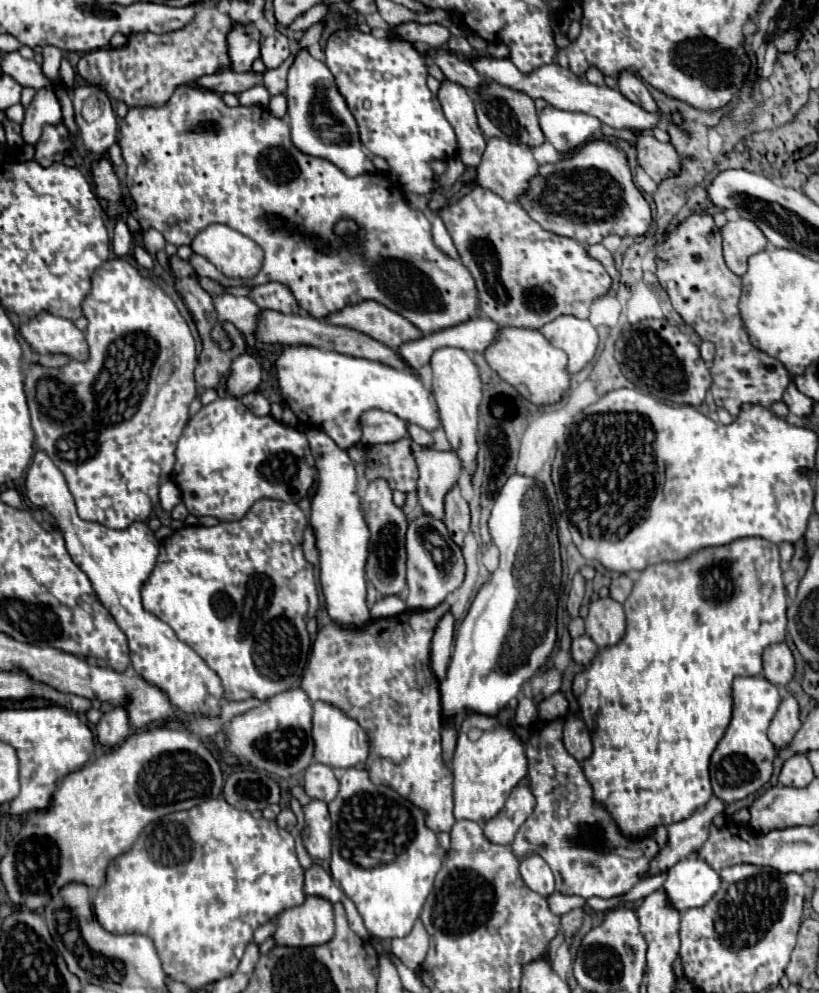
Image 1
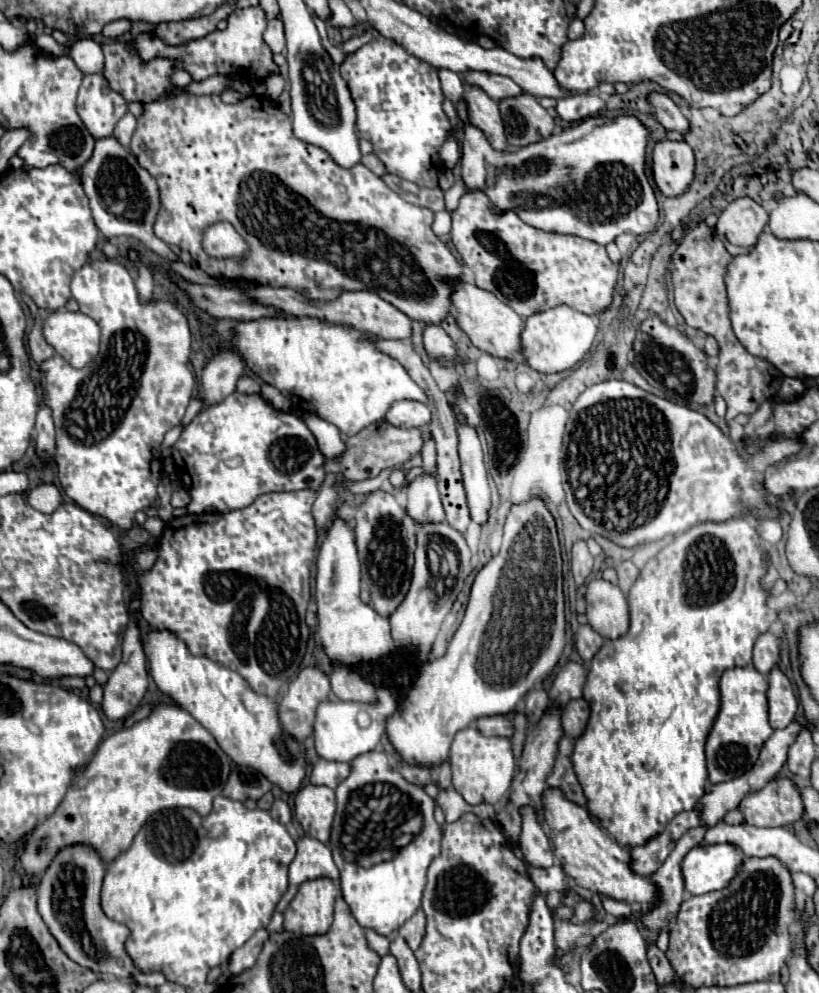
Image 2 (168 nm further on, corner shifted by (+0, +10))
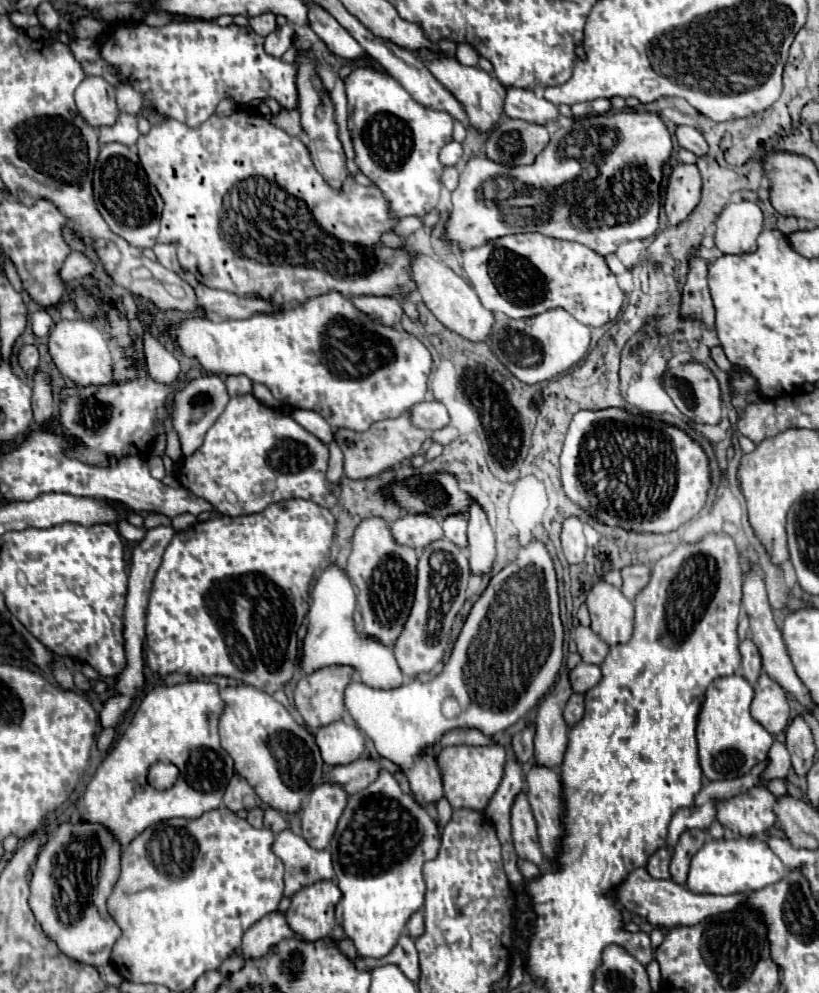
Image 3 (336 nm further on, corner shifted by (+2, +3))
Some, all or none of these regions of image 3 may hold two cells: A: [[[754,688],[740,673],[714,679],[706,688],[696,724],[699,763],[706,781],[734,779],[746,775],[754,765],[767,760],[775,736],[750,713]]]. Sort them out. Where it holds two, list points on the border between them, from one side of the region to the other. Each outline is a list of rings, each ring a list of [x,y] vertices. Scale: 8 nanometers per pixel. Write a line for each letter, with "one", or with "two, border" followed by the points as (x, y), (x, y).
A: one

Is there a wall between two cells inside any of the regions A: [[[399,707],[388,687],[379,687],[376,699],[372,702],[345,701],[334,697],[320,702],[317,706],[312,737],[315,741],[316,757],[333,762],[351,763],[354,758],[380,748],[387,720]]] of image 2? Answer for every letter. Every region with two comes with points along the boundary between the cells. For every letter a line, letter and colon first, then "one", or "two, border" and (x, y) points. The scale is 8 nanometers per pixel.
A: one

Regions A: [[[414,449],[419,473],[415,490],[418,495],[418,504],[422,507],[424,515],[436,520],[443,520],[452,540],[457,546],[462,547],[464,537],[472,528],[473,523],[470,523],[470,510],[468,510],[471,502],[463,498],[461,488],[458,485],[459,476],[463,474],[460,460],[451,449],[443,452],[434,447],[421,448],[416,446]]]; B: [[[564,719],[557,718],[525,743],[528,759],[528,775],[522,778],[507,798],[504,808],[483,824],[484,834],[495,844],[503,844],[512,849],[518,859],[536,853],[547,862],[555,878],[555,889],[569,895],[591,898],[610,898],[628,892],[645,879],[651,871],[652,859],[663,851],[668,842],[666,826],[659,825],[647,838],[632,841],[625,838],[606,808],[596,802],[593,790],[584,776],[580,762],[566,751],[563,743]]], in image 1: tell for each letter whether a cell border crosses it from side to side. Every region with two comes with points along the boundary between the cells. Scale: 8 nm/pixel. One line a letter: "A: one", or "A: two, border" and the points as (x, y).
A: two, border (457, 483), (443, 498), (443, 519)
B: two, border (527, 776), (530, 789), (535, 797), (535, 805), (531, 813), (519, 826), (509, 846)

